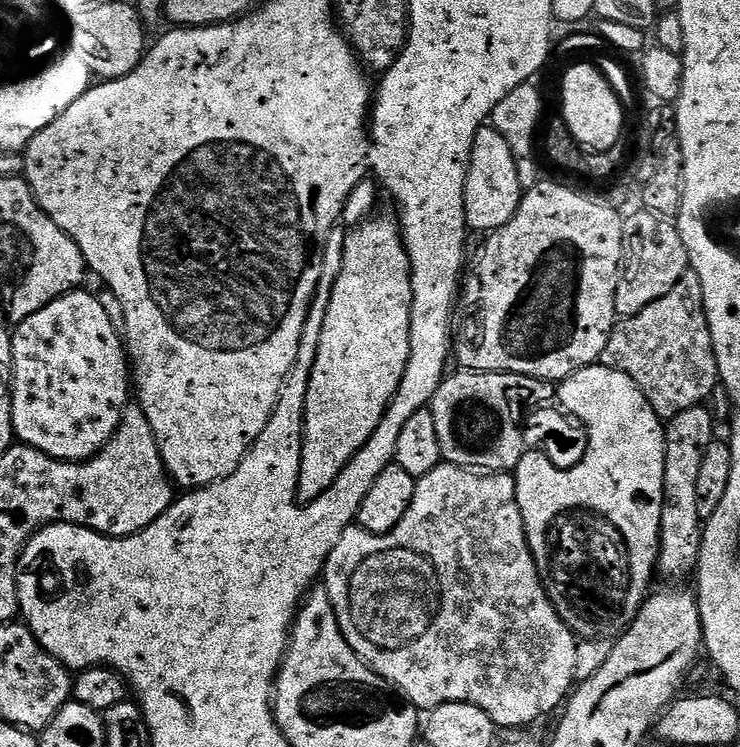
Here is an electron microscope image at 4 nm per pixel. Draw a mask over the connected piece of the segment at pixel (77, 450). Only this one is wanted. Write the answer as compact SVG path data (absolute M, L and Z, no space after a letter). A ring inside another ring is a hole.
M83 290L68 292L65 296L59 296L54 302L42 306L42 310L30 314L30 318L26 318L22 323L15 325L12 332L12 435L19 443L29 444L34 450L42 450L42 454L55 460L73 462L89 460L91 456L96 456L101 448L107 446L109 438L118 430L120 419L124 417L124 409L129 403L130 361L126 344L121 333L114 330L110 317L106 315L106 310L102 310L99 296L91 296Z

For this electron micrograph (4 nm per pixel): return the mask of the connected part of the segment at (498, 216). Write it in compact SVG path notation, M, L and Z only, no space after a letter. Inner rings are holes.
M485 126L478 130L468 163L468 177L464 187L464 213L471 231L491 234L497 232L514 214L520 205L522 189L518 178L518 166L510 150L510 142L498 134L498 130Z

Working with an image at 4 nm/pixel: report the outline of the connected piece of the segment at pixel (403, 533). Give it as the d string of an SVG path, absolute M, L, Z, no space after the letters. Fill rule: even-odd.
M442 462L437 468L430 470L430 474L417 479L414 502L410 502L410 510L406 510L402 522L398 522L394 530L381 536L375 536L359 526L345 530L342 538L338 538L338 546L334 546L324 564L322 587L330 594L330 602L334 606L334 614L346 642L350 642L350 646L364 659L364 663L371 664L372 669L399 689L415 708L431 710L450 702L466 702L486 710L497 729L524 730L527 729L527 724L534 723L539 716L548 716L556 707L559 709L577 683L575 652L578 637L572 631L569 621L557 614L549 589L544 587L544 581L540 578L540 568L532 556L526 538L522 510L516 501L515 475L506 472L481 474L470 468L459 468Z

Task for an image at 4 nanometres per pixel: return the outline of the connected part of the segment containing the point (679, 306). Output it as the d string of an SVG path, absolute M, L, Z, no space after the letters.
M691 270L684 272L670 294L662 294L658 302L650 302L650 306L646 306L646 310L638 310L638 314L623 317L612 329L599 363L614 370L622 370L627 376L634 378L638 390L646 394L650 406L654 406L656 413L665 422L682 414L682 410L698 408L711 401L713 392L718 388L720 371L710 338L710 326L706 322L702 282L698 282L698 274Z

